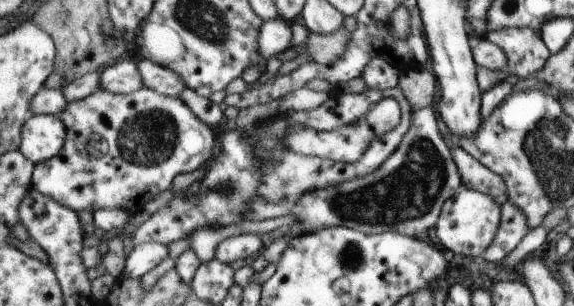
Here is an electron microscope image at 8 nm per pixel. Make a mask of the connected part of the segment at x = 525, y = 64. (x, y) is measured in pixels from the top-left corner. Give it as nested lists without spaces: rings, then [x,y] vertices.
[[[521,27],[487,30],[482,38],[496,44],[506,56],[506,69],[513,81],[530,80],[548,61],[549,48],[542,42],[539,30]]]

